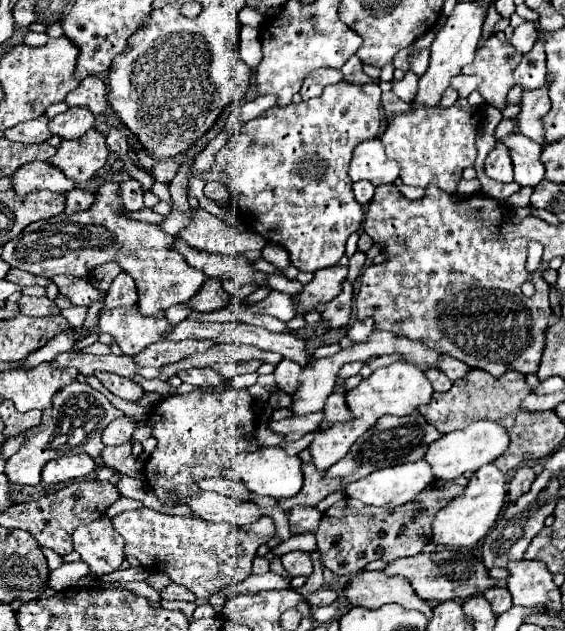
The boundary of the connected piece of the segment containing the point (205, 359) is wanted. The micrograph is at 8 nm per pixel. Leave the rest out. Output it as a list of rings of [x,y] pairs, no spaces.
[[[215,344],[205,352],[183,358],[183,362],[163,366],[159,380],[167,382],[169,378],[177,376],[177,372],[189,370],[189,368],[207,368],[207,366],[215,366],[215,364],[235,364],[235,362],[245,362],[245,360],[263,360],[269,364],[279,364],[281,358],[283,358],[281,354],[263,352],[263,350],[259,350],[255,346],[247,346],[247,344]]]

